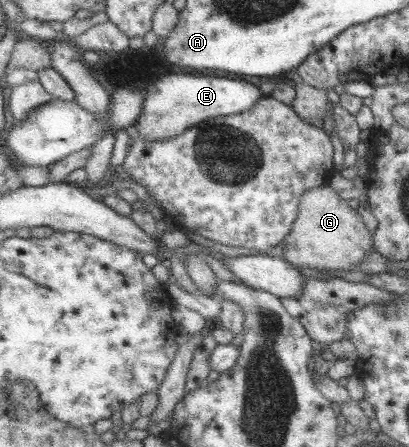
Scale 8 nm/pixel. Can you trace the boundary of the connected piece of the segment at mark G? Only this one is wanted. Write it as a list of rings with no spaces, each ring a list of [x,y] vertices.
[[[326,181],[302,196],[299,218],[285,238],[281,256],[287,262],[305,270],[314,268],[319,271],[355,271],[356,266],[375,251],[374,238],[375,232],[369,231],[357,210],[351,208],[348,200],[341,198]]]

